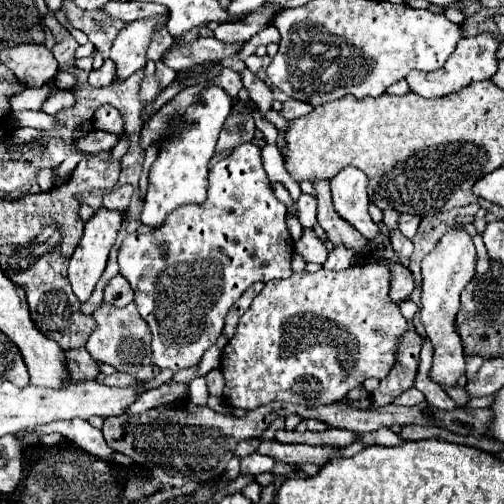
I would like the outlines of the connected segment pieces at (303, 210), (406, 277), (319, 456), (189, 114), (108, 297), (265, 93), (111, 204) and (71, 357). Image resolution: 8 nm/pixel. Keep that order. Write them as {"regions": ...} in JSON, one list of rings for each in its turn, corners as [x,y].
{"regions":[[[[300,194],[298,202],[298,216],[300,216],[300,224],[304,228],[314,228],[316,224],[316,198],[310,194]]],[[[390,262],[388,264],[390,272],[392,272],[392,286],[390,286],[390,298],[394,302],[402,302],[402,300],[408,300],[410,294],[414,292],[414,278],[412,278],[412,272],[398,264],[398,262]]],[[[276,440],[270,442],[262,442],[258,446],[260,454],[272,456],[278,462],[286,462],[286,464],[300,464],[300,462],[314,462],[314,464],[324,464],[328,458],[338,456],[340,450],[338,448],[320,448],[320,446],[296,446],[296,444],[280,444]]],[[[218,86],[204,88],[200,92],[198,102],[188,106],[184,114],[184,128],[168,136],[164,140],[164,146],[160,148],[152,168],[150,168],[150,184],[144,198],[144,212],[142,222],[150,228],[160,226],[166,216],[182,206],[182,204],[202,204],[206,200],[206,176],[208,176],[208,164],[214,156],[214,148],[220,136],[220,130],[224,126],[224,120],[228,118],[232,108],[232,98]]],[[[120,274],[114,276],[104,288],[104,300],[114,306],[128,306],[132,298],[134,298],[134,292],[130,290],[130,284],[126,282],[126,278]]],[[[246,68],[240,76],[242,76],[244,86],[246,86],[248,92],[250,92],[250,98],[258,104],[260,116],[266,118],[266,114],[272,110],[272,102],[274,102],[274,92],[272,92],[272,88],[270,88],[266,82],[262,82],[256,74],[252,74],[248,68]]],[[[122,184],[120,188],[116,188],[116,190],[112,190],[110,194],[104,196],[104,206],[108,210],[126,210],[132,194],[134,194],[134,186],[132,184]]],[[[86,348],[64,352],[64,366],[66,366],[66,372],[68,372],[68,382],[94,380],[100,372],[96,360],[88,354]]]]}

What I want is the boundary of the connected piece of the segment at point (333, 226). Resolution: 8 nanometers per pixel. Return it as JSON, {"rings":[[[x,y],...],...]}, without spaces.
{"rings":[[[314,182],[316,188],[316,198],[318,198],[318,222],[320,226],[326,230],[328,238],[334,244],[344,244],[348,248],[352,248],[354,252],[368,252],[370,244],[368,240],[358,234],[358,230],[354,230],[348,222],[344,222],[344,218],[338,216],[338,212],[332,206],[332,198],[330,198],[330,182]]]}

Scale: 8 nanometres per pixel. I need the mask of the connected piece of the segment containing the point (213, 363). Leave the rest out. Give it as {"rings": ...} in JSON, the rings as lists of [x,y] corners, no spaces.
{"rings":[[[222,334],[206,352],[204,352],[204,356],[202,356],[202,360],[200,360],[200,364],[198,364],[198,372],[200,372],[200,376],[204,376],[204,374],[208,374],[210,370],[214,370],[214,368],[218,368],[220,366],[220,356],[222,356],[222,348],[226,346],[226,342],[228,342],[228,338],[226,338],[226,334]]]}

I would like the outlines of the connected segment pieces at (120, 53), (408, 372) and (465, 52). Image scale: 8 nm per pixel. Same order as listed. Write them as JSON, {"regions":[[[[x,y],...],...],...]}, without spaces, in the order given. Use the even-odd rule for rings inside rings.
{"regions":[[[[166,14],[166,16],[158,16],[158,18],[134,20],[134,22],[128,22],[120,30],[120,34],[116,36],[112,50],[110,50],[110,58],[116,62],[120,80],[126,80],[136,70],[146,66],[146,50],[152,42],[152,36],[162,26],[166,26],[168,18],[170,16]]],[[[408,328],[406,334],[400,338],[396,364],[390,370],[390,374],[380,380],[378,390],[372,392],[372,406],[388,406],[392,404],[404,390],[414,386],[418,362],[420,362],[420,348],[422,348],[422,336],[416,332],[416,328]]],[[[480,32],[476,36],[468,36],[462,38],[454,50],[454,54],[450,54],[450,58],[446,60],[446,64],[440,70],[434,72],[422,72],[422,70],[414,70],[406,76],[412,92],[424,96],[424,98],[440,98],[440,96],[448,96],[454,94],[458,90],[462,90],[464,86],[478,82],[478,80],[490,80],[496,70],[498,70],[498,58],[496,52],[500,48],[500,42],[496,38],[496,34],[492,32]]]]}

